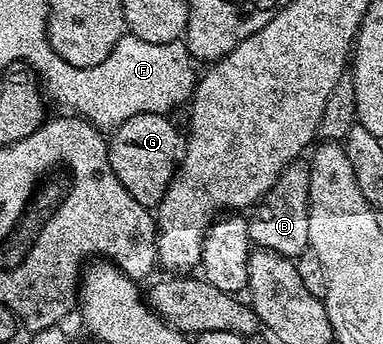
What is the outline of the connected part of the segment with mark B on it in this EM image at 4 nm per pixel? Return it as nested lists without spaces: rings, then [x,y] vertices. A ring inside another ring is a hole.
[[[305,161],[289,162],[280,172],[276,184],[253,207],[249,215],[250,241],[255,247],[271,250],[285,258],[298,259],[310,245],[308,212],[310,211],[310,167]]]

